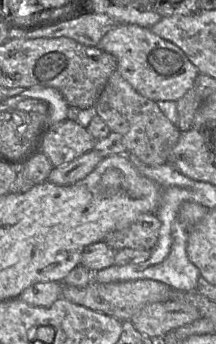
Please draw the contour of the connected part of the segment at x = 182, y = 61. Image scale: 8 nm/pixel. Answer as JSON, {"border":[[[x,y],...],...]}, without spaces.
{"border":[[[117,24],[103,36],[97,47],[116,58],[116,70],[140,95],[155,102],[177,102],[200,74],[179,47],[138,25]]]}

